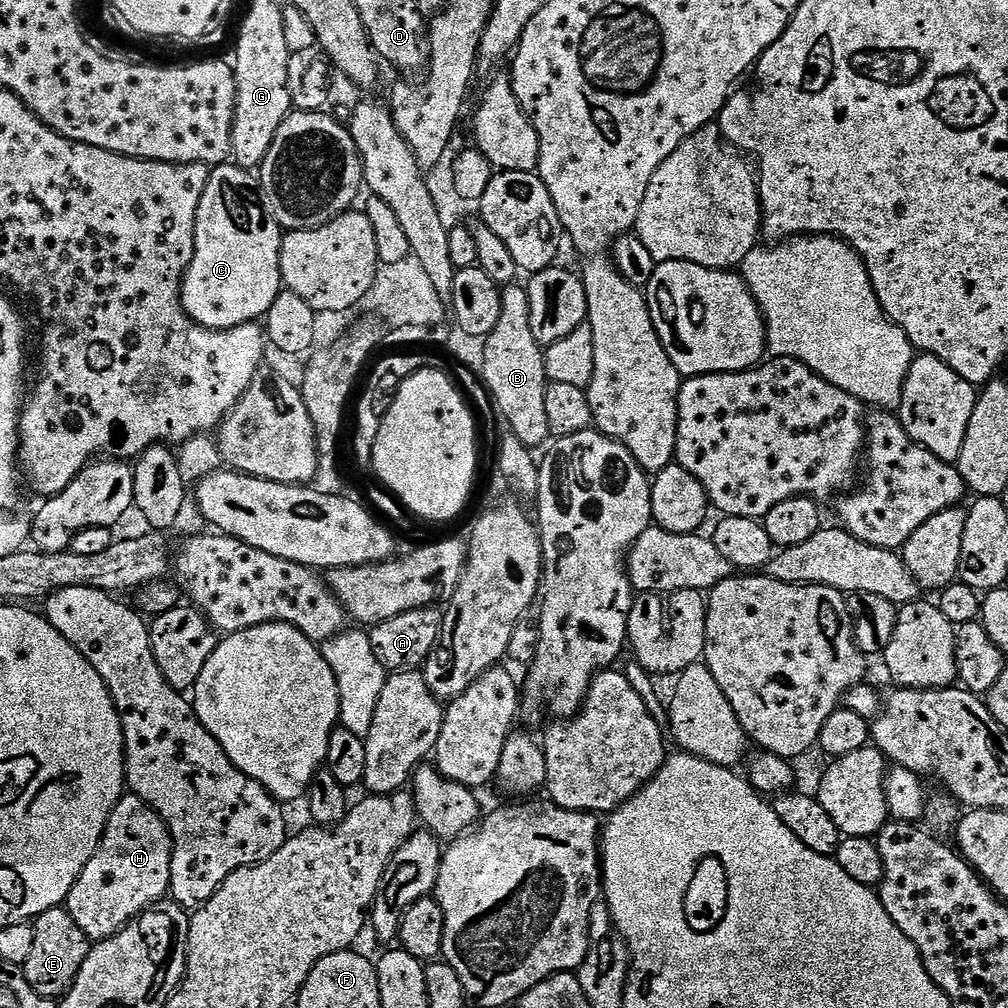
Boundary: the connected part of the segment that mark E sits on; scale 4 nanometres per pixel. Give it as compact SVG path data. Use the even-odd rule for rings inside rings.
M67 907L46 910L34 921L34 946L30 958L26 958L22 966L26 982L30 982L39 996L63 997L78 978L78 970L82 970L82 962L86 962L89 947L88 935L84 933L82 926L78 926L78 922L74 922Z

